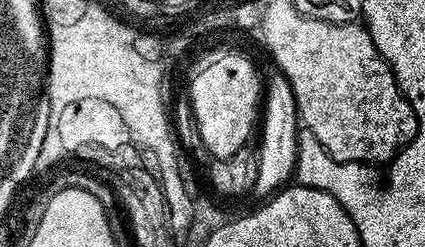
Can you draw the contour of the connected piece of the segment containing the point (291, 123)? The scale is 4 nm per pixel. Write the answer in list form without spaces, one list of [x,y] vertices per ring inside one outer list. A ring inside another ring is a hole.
[[[279,71],[273,74],[269,81],[267,78],[264,91],[264,110],[260,125],[262,141],[256,151],[258,156],[257,177],[252,190],[254,195],[262,195],[261,197],[268,197],[277,192],[295,174],[297,135],[300,130],[299,113],[289,81]]]

